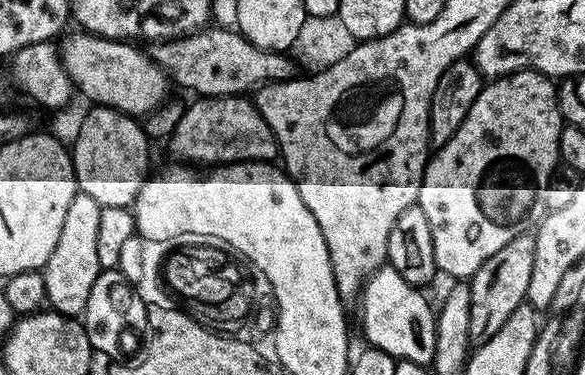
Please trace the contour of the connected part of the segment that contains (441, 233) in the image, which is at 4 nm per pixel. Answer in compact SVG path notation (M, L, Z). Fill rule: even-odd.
M514 72L511 76L504 76L495 79L493 82L487 83L483 87L482 92L476 98L476 102L472 102L472 110L468 110L468 118L464 118L464 122L460 122L460 130L456 130L456 134L452 134L452 138L443 148L437 149L429 157L426 173L422 175L422 185L420 186L420 194L418 195L418 205L420 210L424 210L424 215L428 218L428 226L432 230L432 250L436 254L436 266L438 267L438 272L441 275L454 276L450 278L469 278L476 274L476 270L480 266L484 266L484 262L488 262L488 258L492 258L492 254L496 254L496 250L501 250L507 242L512 242L512 238L529 233L531 229L535 227L537 221L541 220L544 215L544 209L546 208L546 187L550 181L550 177L555 175L556 169L559 167L560 161L558 158L558 143L560 142L560 130L564 126L564 121L562 119L562 111L558 109L558 88L556 87L555 81L551 77L542 75L541 72Z

